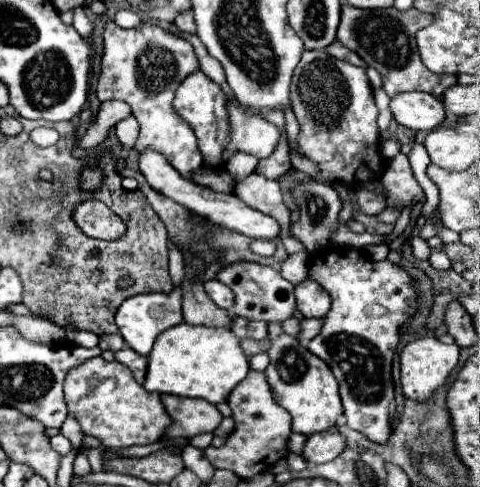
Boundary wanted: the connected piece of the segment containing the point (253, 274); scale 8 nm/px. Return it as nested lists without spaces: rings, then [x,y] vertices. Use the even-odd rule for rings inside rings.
[[[235,261],[233,265],[223,267],[217,273],[217,279],[225,285],[229,285],[235,293],[235,307],[233,313],[241,315],[245,319],[261,319],[261,321],[277,321],[283,323],[287,317],[293,315],[295,311],[295,295],[293,295],[293,285],[285,281],[279,271],[261,265],[261,263],[251,263],[251,261]]]

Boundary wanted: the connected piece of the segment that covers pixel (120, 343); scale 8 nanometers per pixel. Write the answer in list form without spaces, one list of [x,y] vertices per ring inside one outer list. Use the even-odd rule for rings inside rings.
[[[115,333],[115,335],[101,335],[99,337],[99,347],[105,351],[105,349],[109,349],[109,351],[119,351],[119,349],[123,349],[127,343],[125,343],[125,339],[119,335],[119,333]]]

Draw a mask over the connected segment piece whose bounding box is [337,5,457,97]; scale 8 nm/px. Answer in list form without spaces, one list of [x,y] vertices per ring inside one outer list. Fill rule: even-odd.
[[[341,5],[341,23],[337,29],[337,41],[351,51],[355,51],[367,65],[375,67],[383,79],[383,89],[389,97],[405,93],[405,91],[425,91],[435,97],[441,97],[443,91],[457,83],[455,75],[437,75],[429,71],[419,57],[415,33],[427,23],[433,23],[433,15],[421,13],[417,9],[399,11],[395,7],[389,9],[357,9],[349,5]]]

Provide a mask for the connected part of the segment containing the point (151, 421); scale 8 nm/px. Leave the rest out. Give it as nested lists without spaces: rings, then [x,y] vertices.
[[[95,357],[69,371],[65,379],[65,401],[75,413],[85,435],[101,441],[107,449],[123,449],[131,445],[149,445],[165,437],[165,429],[171,425],[159,393],[145,391],[131,375],[131,371],[117,363]]]

